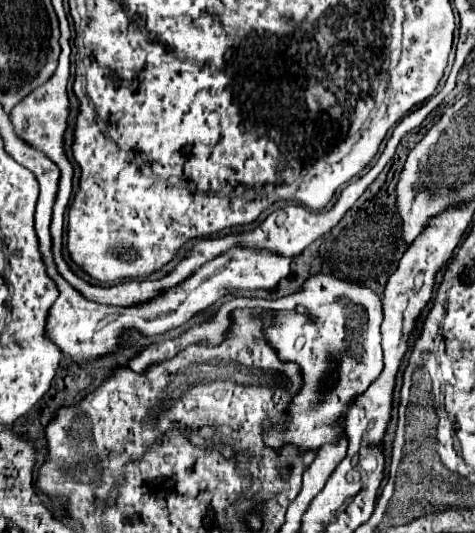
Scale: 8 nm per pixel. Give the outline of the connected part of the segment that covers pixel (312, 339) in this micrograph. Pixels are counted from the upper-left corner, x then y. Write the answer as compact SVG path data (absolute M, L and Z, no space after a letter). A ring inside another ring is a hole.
M330 273L310 275L296 293L286 295L286 343L270 345L278 351L282 361L300 365L304 387L292 399L292 421L286 427L264 423L266 445L280 449L282 443L292 443L300 451L308 451L340 439L344 431L336 425L336 419L382 371L380 323L382 295L370 291L370 287L360 287L360 283L350 283ZM296 305L308 307L308 311L316 315L316 323L308 323L302 315L294 313ZM330 379L336 379L332 387Z

